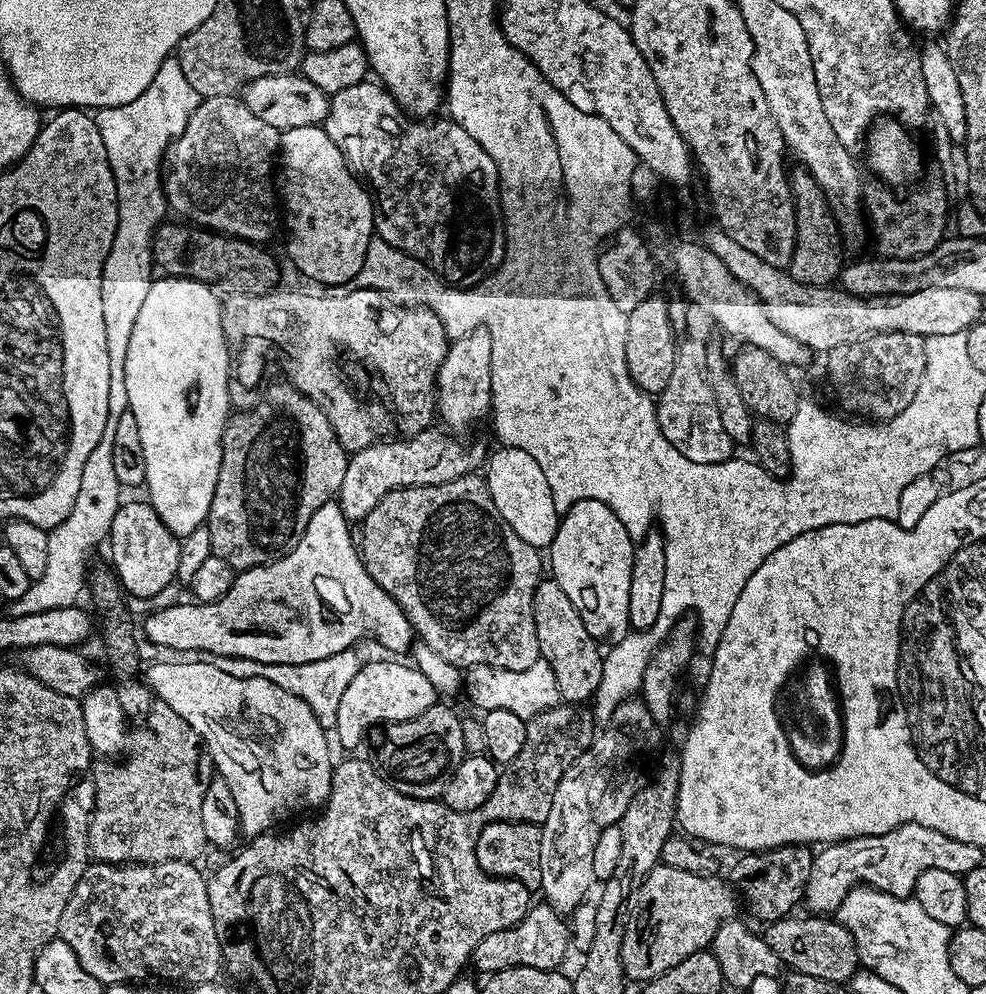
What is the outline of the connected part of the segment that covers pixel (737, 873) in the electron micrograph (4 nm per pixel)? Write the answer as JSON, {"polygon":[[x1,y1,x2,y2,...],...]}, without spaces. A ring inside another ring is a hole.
{"polygon":[[787,844,781,848,769,848,767,850,753,850,741,855,740,861,732,868,730,883,736,889,739,899,763,922,781,920,784,916,791,916,801,907,806,886,810,882,810,866,812,865,813,849,807,844]]}

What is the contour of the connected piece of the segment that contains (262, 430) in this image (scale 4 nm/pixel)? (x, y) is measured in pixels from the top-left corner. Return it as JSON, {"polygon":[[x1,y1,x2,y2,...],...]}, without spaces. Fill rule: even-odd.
{"polygon":[[276,384,269,394,268,400,260,404,260,420,256,416,251,416,248,410,236,410,228,417,228,423,224,425,222,434,222,462,218,470,218,486,214,486,214,498,210,502,207,528,210,532,211,555,222,558,234,570,243,570,245,568,257,568,263,564,268,564,272,560,285,556,302,538,306,526,310,526,310,518,314,518,314,510,318,510,322,505,329,503,339,493,342,486,342,478,346,475,346,466,348,465,349,453,345,452,342,442,334,434,334,426,330,426,330,418,307,396,303,396,299,390,291,386]]}

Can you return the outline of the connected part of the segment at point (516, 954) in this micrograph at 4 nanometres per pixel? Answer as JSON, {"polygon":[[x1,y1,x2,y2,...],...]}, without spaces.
{"polygon":[[545,902,533,903,528,912,515,928,498,930,495,934,486,934,482,942,472,951,471,967,483,974,501,972,507,968,533,968,551,972,559,969,566,954,569,938,569,921,557,913]]}

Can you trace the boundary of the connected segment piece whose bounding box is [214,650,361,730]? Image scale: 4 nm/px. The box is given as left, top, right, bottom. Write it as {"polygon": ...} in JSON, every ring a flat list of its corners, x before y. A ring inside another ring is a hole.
{"polygon":[[355,651,339,652,330,658,322,658,318,662,305,664,263,664,253,660,243,660,237,656,218,656,214,662,218,670,226,670,226,674,234,674,234,678,266,678,266,682,274,682,274,686,282,686,290,694,302,698,310,710,318,718,318,722,326,730,331,729,336,723,336,711,342,694,346,694,346,686,360,669,361,661,356,660]]}

